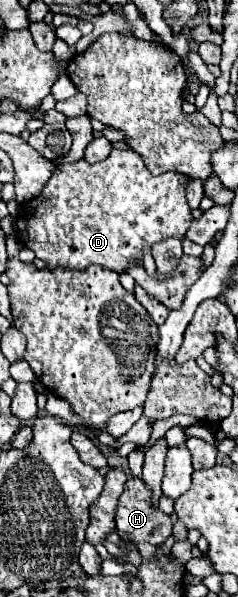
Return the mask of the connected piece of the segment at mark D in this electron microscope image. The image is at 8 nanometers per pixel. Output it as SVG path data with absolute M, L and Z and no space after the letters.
M112 150L110 156L98 164L78 160L74 164L58 166L42 192L20 206L16 218L16 232L24 246L28 246L36 258L46 260L48 268L74 268L84 270L92 264L110 268L118 274L126 272L134 260L140 260L144 252L150 252L154 242L164 238L184 238L192 222L192 210L186 202L186 186L180 182L178 172L166 172L152 176L140 154L134 150Z

